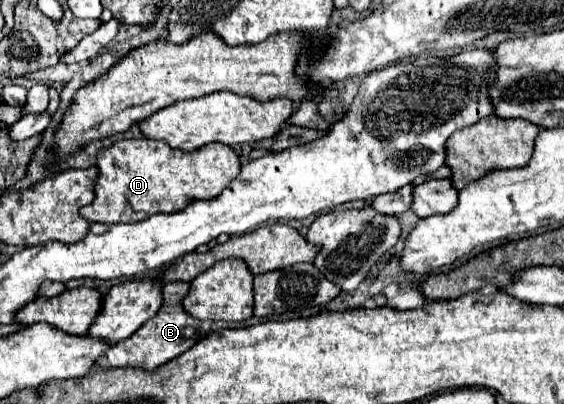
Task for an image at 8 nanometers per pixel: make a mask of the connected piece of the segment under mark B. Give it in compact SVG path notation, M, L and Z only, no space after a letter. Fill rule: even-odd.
M171 282L163 286L163 304L159 308L159 312L145 322L133 336L129 336L129 340L123 340L121 344L115 344L113 348L107 350L107 354L103 354L101 358L95 360L97 368L117 368L117 366L139 366L145 370L157 368L161 364L165 364L167 360L177 358L179 354L183 354L185 350L189 350L193 344L197 344L197 340L205 338L211 332L211 320L193 320L193 316L185 316L185 310L181 308L181 300L185 298L185 292L189 292L189 284L181 284L181 282Z

